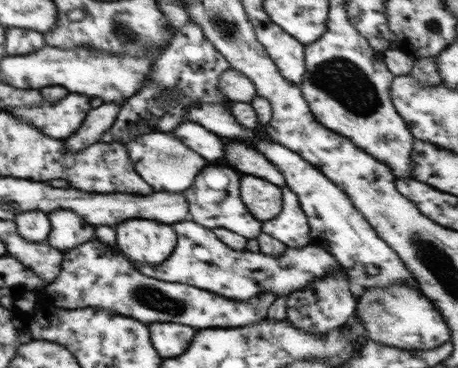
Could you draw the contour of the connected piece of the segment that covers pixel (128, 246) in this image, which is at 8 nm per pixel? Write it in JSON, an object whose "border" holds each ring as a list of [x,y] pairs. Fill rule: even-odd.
{"border":[[[129,219],[117,227],[117,245],[125,255],[129,255],[129,259],[161,263],[173,253],[177,233],[171,229],[171,225],[153,220]]]}

